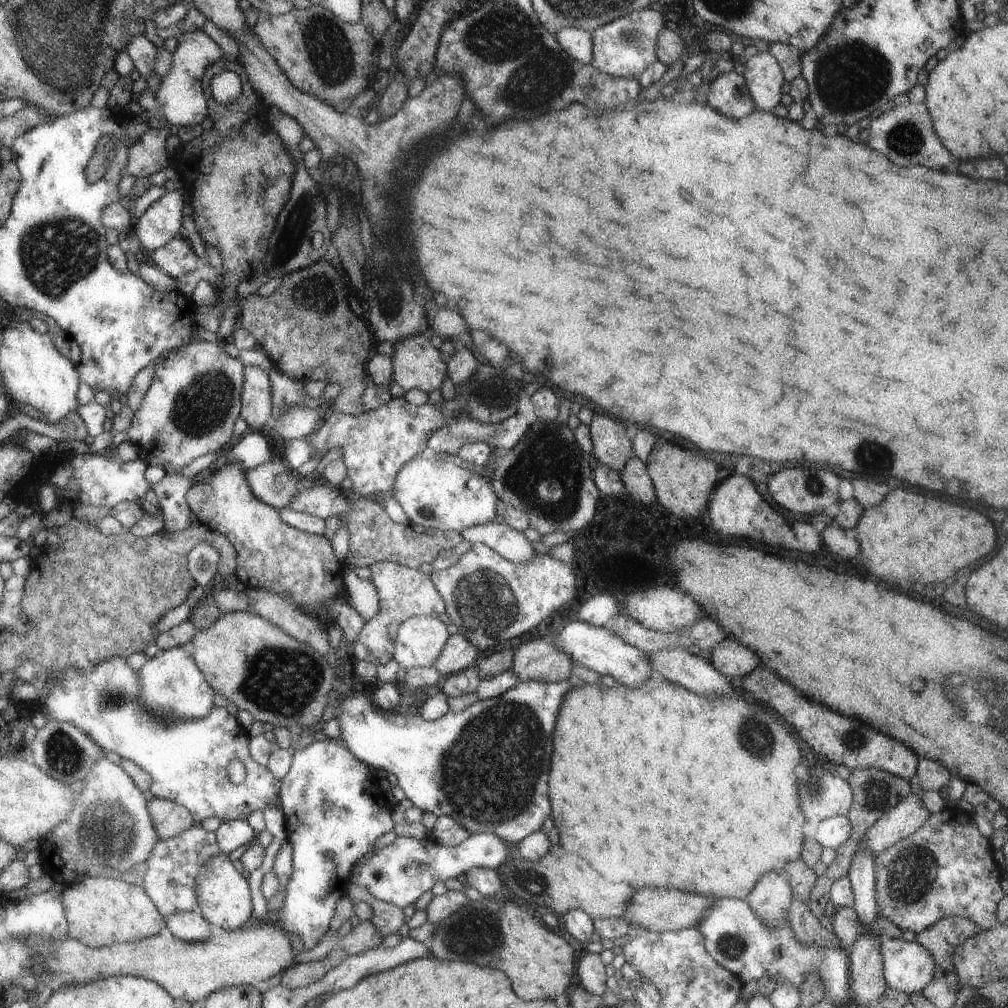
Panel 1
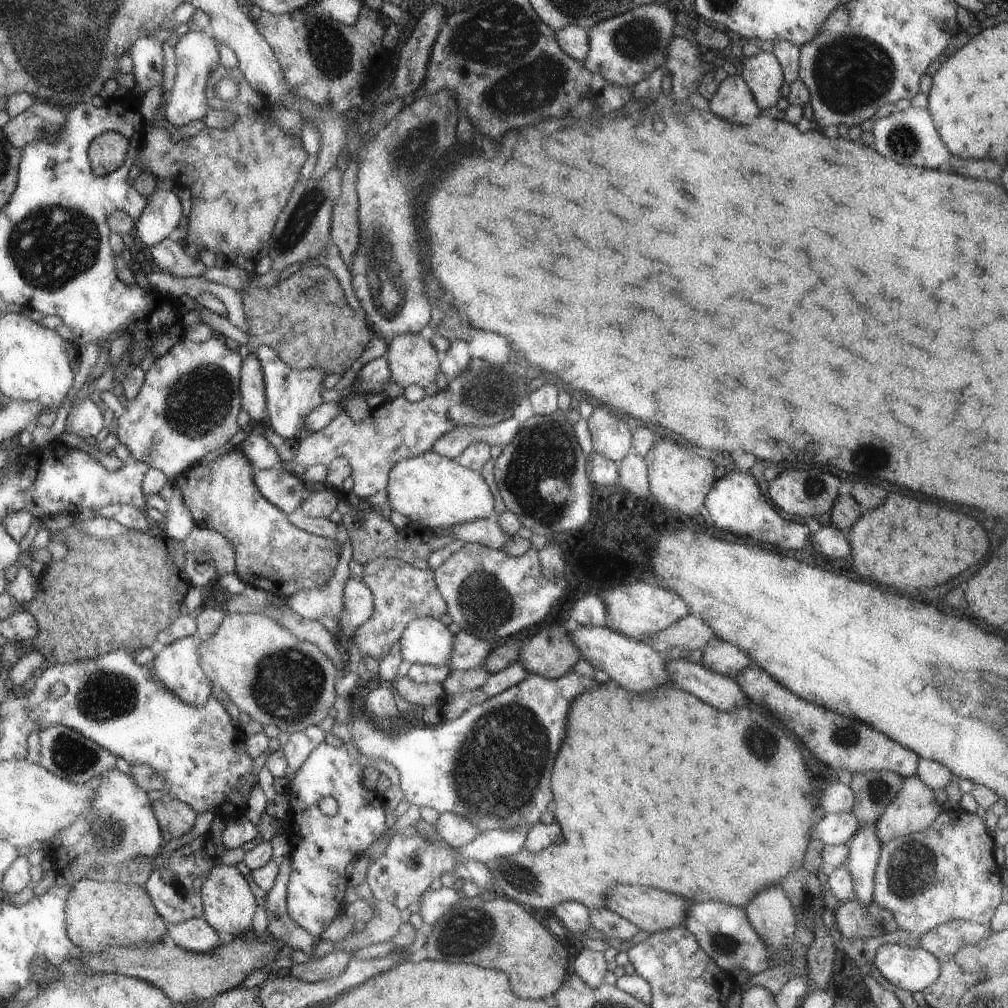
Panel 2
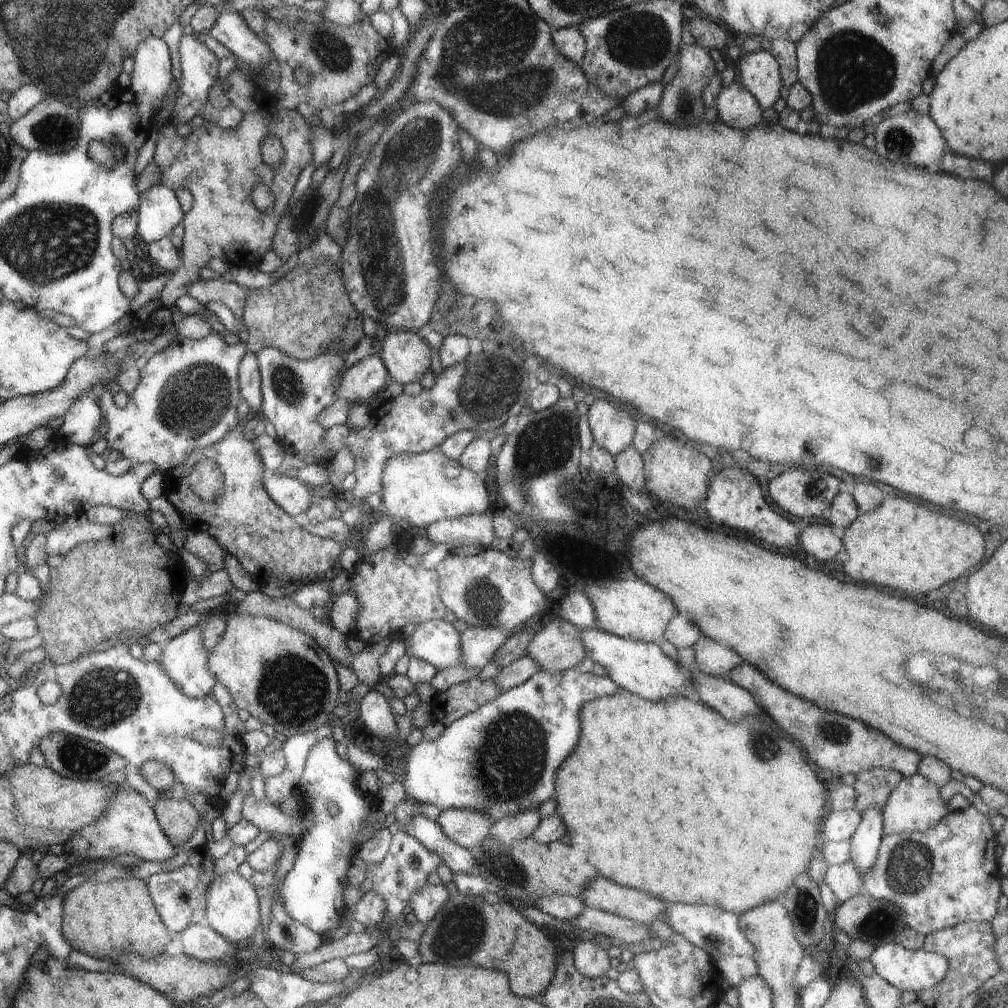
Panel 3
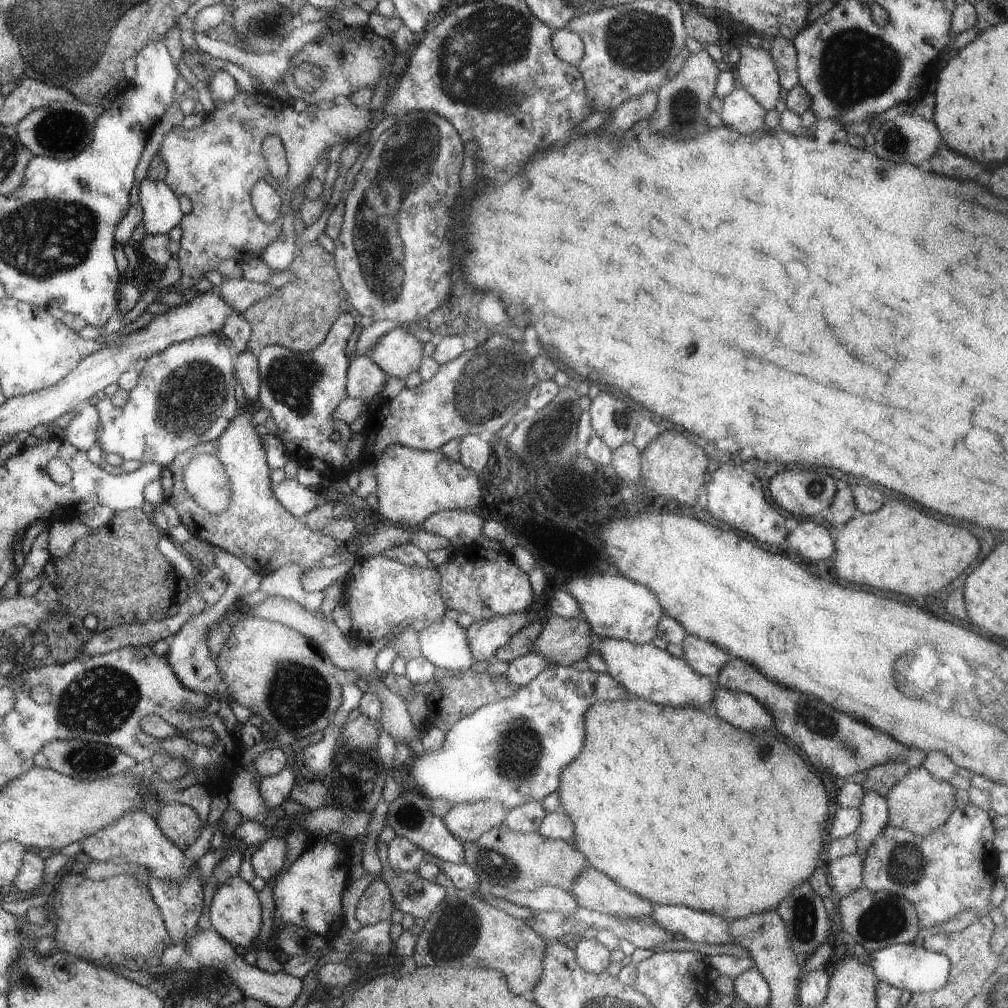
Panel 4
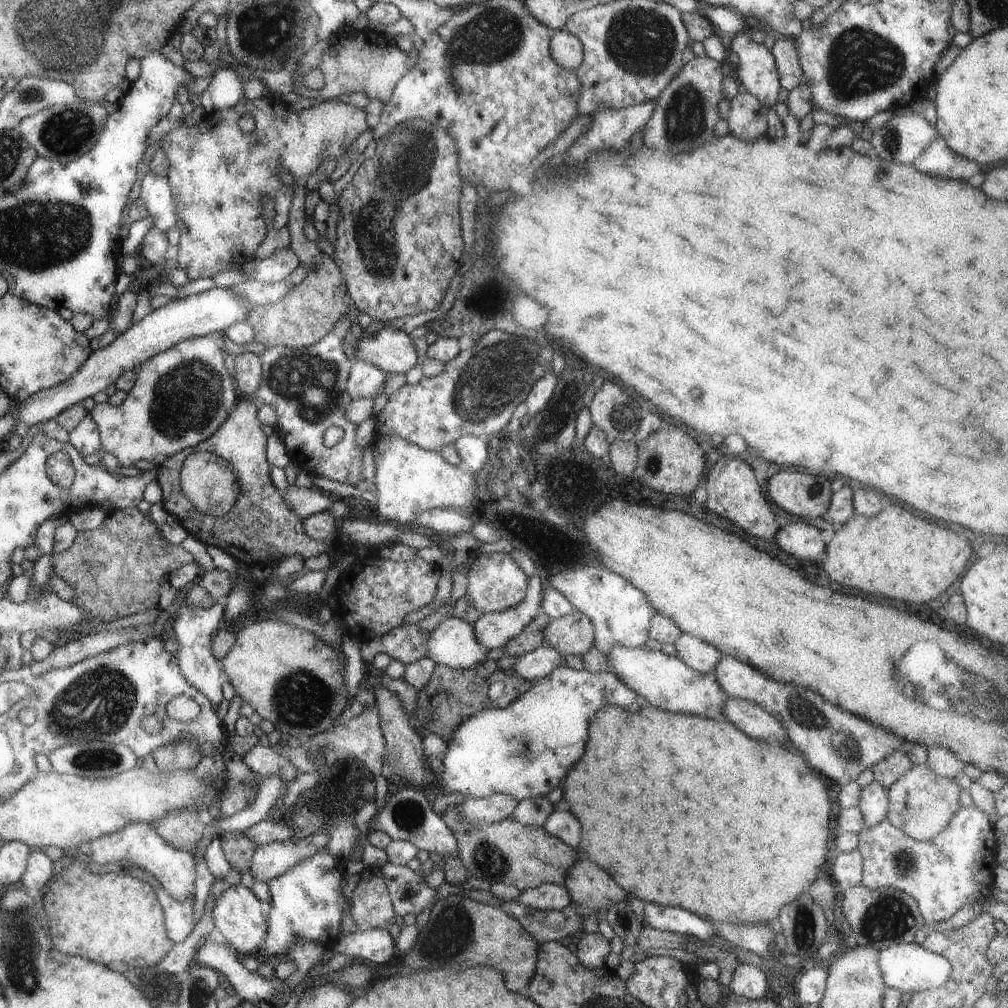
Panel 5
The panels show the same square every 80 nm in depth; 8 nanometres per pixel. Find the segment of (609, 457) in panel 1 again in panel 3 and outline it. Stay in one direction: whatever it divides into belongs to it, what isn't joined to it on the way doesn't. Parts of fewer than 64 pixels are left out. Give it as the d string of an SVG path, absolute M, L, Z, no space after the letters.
M595 400L586 413L593 443L615 456L632 441L635 420L609 400Z

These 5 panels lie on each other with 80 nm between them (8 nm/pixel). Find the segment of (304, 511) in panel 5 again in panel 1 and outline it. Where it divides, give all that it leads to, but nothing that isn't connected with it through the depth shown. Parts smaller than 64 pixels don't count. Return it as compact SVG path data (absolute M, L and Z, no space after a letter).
M267 461L244 473L255 498L277 510L287 507L300 488L298 475L279 461Z

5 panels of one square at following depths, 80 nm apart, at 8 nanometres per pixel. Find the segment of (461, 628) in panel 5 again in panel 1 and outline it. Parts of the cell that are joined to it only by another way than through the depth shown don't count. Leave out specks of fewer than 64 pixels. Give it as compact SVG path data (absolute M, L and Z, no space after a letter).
M437 617L407 618L396 630L391 659L405 669L431 667L450 637L445 627Z

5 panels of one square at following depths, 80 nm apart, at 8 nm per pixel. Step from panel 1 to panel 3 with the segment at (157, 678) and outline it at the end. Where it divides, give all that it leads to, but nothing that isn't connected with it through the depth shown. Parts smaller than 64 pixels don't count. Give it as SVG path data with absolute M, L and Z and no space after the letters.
M208 614L200 615L197 624L190 626L186 631L180 632L177 636L167 641L161 654L158 656L160 667L167 673L167 676L181 689L181 692L188 697L202 697L211 694L213 685L218 680L207 668L208 652L202 645L201 625L207 622Z

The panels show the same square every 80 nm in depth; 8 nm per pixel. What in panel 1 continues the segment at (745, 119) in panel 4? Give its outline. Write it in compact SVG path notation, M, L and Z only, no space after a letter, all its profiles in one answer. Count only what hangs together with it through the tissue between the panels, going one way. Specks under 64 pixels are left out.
M727 71L713 79L709 86L707 104L731 116L735 120L745 118L753 112L754 104L749 96L744 78L735 71Z

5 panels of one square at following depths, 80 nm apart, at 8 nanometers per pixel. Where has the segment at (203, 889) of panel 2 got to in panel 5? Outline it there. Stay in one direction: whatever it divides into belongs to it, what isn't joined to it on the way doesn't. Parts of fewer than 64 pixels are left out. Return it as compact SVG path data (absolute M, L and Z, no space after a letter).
M233 884L218 894L212 908L214 935L226 946L242 955L257 956L267 933L267 916L270 906L256 898L250 888Z

